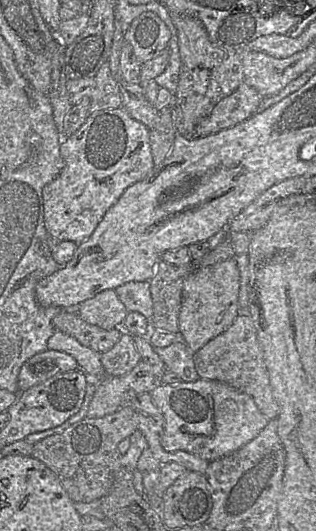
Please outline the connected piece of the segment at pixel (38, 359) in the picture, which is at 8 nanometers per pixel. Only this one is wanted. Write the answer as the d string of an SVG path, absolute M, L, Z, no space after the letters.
M47 349L35 354L22 365L18 374L19 393L57 374L78 370L79 366L74 357L62 351Z

